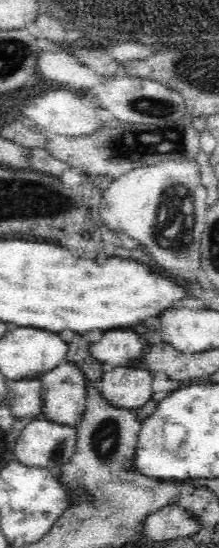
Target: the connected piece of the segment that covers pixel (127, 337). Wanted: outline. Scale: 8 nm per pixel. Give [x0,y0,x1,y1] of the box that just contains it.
[90,331,143,367]

